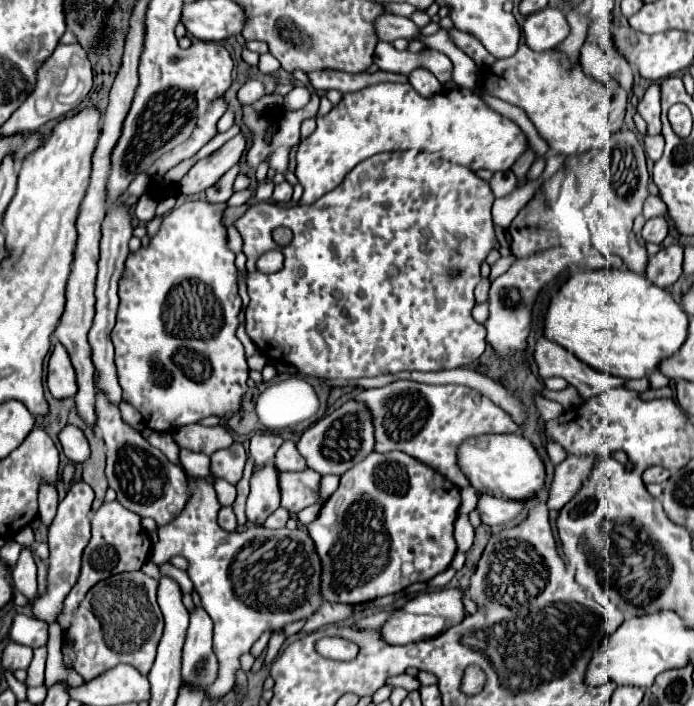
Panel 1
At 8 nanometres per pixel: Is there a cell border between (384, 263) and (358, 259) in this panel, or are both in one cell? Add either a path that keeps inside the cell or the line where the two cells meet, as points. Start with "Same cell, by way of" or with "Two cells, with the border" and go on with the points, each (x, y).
Same cell, by way of (364, 262)

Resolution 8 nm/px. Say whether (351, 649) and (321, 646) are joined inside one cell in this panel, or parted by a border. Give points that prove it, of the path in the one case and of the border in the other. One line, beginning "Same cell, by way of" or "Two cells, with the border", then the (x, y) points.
Same cell, by way of (337, 648)

